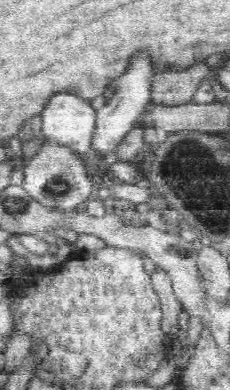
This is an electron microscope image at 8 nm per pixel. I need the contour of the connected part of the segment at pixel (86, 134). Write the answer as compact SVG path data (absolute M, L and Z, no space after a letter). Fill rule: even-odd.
M61 91L61 93L55 93L53 99L49 99L49 103L43 109L42 134L70 145L80 153L85 153L92 147L96 121L97 110L93 109L90 100L84 97L81 99L79 95L69 93L69 91Z

